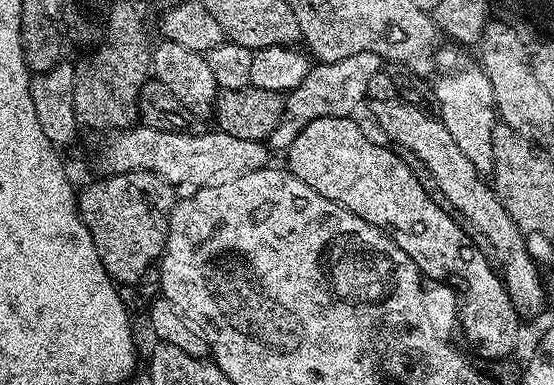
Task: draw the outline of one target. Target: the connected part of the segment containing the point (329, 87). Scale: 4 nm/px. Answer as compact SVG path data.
M368 51L365 53L353 53L353 57L345 57L341 61L333 61L332 63L316 62L312 66L311 72L305 77L305 81L301 81L301 85L297 85L297 89L293 89L286 96L287 108L283 114L283 120L279 122L277 129L273 129L270 142L272 144L276 143L280 149L286 149L301 133L301 129L305 129L305 125L309 125L309 121L317 121L321 117L341 117L346 119L354 116L356 114L354 111L368 98L369 81L380 69L381 60L379 55Z

